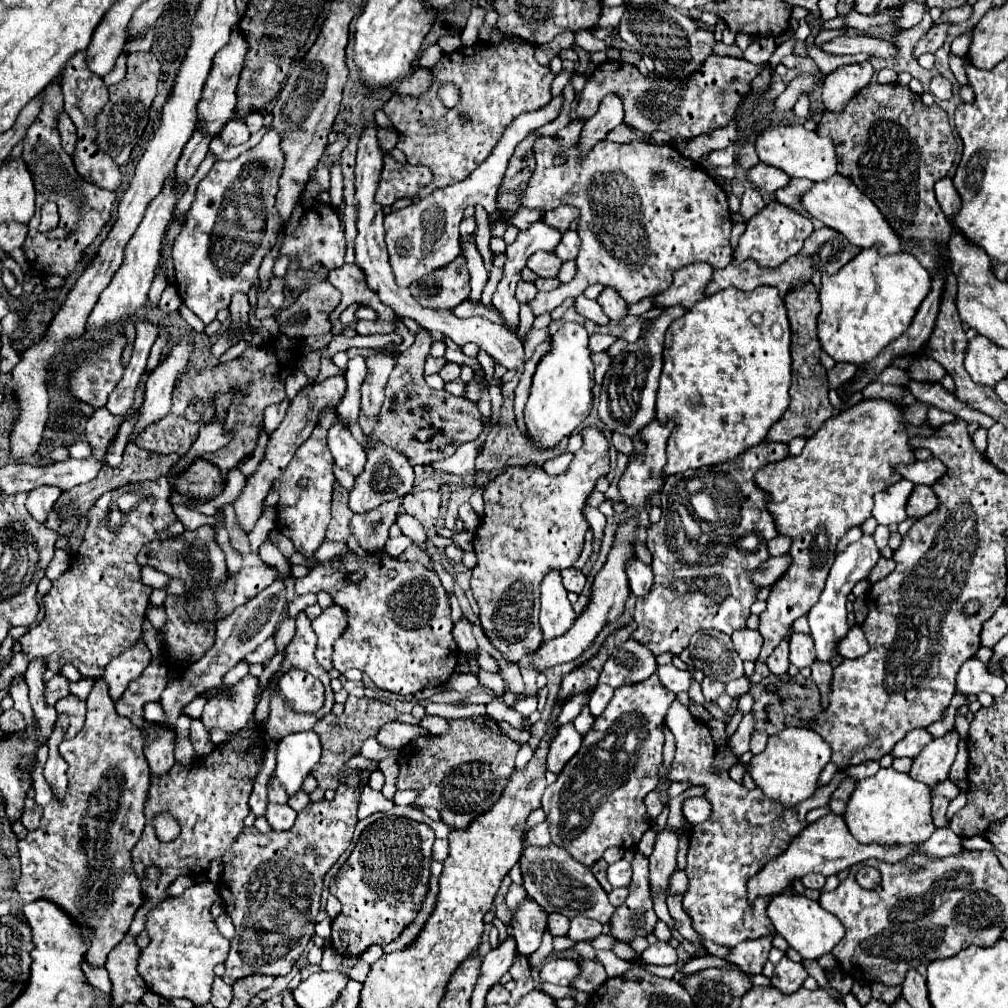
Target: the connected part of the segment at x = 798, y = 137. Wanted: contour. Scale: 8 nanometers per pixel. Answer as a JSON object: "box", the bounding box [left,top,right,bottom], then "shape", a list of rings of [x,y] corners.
{"box":[755,125,837,181],"shape":[[[773,125],[767,127],[755,143],[759,161],[781,169],[789,177],[803,177],[809,181],[825,181],[837,173],[837,157],[829,139],[807,131],[803,125]]]}

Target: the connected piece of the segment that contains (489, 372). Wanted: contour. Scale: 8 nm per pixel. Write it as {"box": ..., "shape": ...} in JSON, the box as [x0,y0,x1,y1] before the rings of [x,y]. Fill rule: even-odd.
{"box":[477,349,501,385],"shape":[[[481,349],[481,351],[477,353],[477,361],[479,361],[479,365],[483,367],[485,372],[485,380],[488,385],[501,385],[501,379],[494,377],[495,361],[491,359],[491,355],[489,355],[489,353],[485,353],[485,351]]]}

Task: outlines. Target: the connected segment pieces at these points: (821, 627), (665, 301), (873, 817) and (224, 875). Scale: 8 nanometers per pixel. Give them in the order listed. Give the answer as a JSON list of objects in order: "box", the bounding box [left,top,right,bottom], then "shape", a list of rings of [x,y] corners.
[{"box":[807,535,879,661],"shape":[[[863,535],[859,541],[851,543],[845,547],[845,551],[837,553],[835,563],[829,571],[827,577],[827,585],[821,593],[821,599],[817,601],[817,605],[807,613],[807,621],[811,627],[811,637],[815,641],[815,651],[817,651],[817,659],[819,661],[831,661],[837,657],[837,643],[847,635],[849,625],[847,625],[847,595],[851,593],[851,589],[855,587],[857,581],[867,579],[869,571],[875,567],[875,563],[879,561],[879,549],[873,541],[873,535]]]},{"box":[655,265,713,309],"shape":[[[685,265],[685,269],[673,273],[671,287],[655,297],[655,307],[667,309],[681,305],[683,309],[691,309],[703,299],[703,289],[711,275],[713,269],[709,265]]]},{"box":[843,767,935,845],"shape":[[[893,767],[879,769],[873,777],[857,781],[843,817],[851,835],[861,843],[909,845],[927,841],[935,831],[931,819],[931,789]]]},{"box":[219,769,373,985],"shape":[[[361,769],[359,787],[337,787],[335,799],[309,803],[299,815],[289,831],[269,831],[259,833],[255,827],[245,827],[241,837],[233,843],[229,851],[221,857],[223,871],[219,877],[219,895],[225,903],[225,911],[231,915],[235,925],[235,937],[231,939],[229,957],[225,961],[223,981],[233,985],[235,981],[249,975],[287,975],[303,949],[307,947],[311,935],[315,933],[315,915],[319,913],[319,897],[323,889],[325,873],[337,863],[341,853],[349,847],[355,825],[357,807],[363,787],[373,769]]]}]

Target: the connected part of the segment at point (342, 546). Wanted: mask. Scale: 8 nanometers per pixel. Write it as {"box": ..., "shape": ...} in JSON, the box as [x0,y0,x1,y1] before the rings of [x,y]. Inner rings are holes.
{"box":[315,538,352,562],"shape":[[[325,538],[319,549],[315,552],[315,558],[323,562],[343,553],[352,553],[352,551],[345,543],[334,542]]]}

